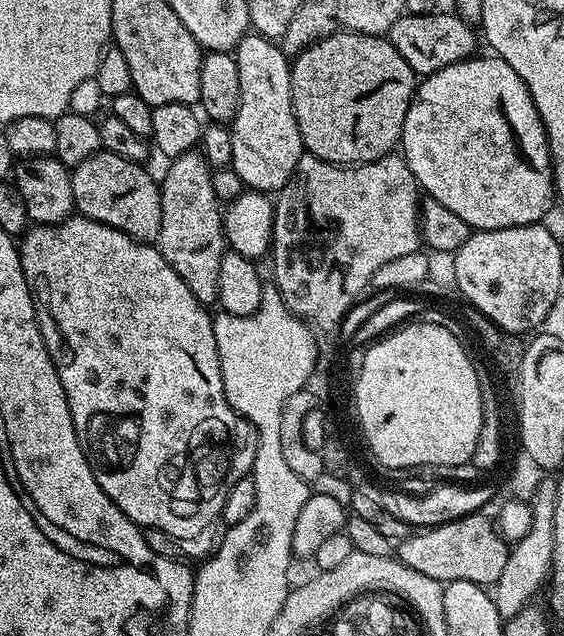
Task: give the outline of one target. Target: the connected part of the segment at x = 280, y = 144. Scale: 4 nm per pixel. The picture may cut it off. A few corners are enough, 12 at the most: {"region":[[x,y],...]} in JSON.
{"region":[[256,32],[237,46],[232,169],[279,192],[303,153],[290,59]]}

